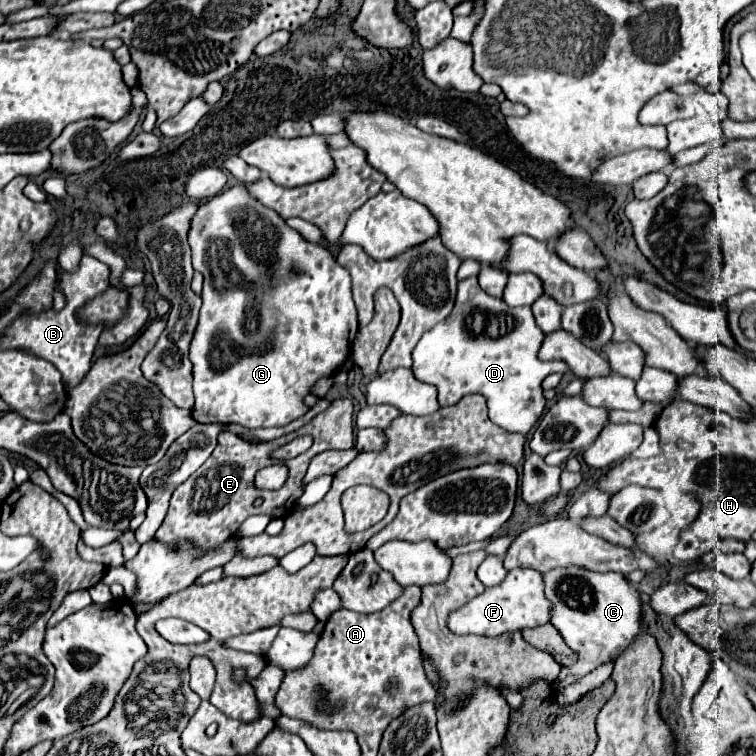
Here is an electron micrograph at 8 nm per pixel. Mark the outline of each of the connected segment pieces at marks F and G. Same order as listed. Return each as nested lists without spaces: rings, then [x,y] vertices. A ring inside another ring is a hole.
[[[514,568],[506,574],[504,582],[486,588],[480,596],[472,598],[448,616],[448,628],[454,634],[478,634],[496,638],[506,632],[520,632],[548,624],[552,618],[552,604],[544,594],[542,574],[530,568]]]
[[[242,184],[232,186],[224,190],[222,194],[210,198],[206,204],[200,206],[198,214],[192,220],[192,230],[188,234],[188,242],[192,248],[192,264],[194,270],[204,274],[204,286],[202,286],[202,308],[200,308],[200,320],[190,344],[190,362],[192,362],[192,374],[194,374],[194,396],[196,404],[192,408],[192,416],[196,422],[208,424],[208,422],[218,422],[218,424],[240,424],[244,428],[272,428],[272,426],[286,426],[294,422],[296,418],[304,416],[310,408],[304,404],[304,396],[310,394],[312,386],[326,376],[334,376],[340,366],[348,360],[352,352],[352,342],[358,334],[358,314],[356,306],[352,300],[352,284],[350,284],[350,274],[334,260],[328,248],[316,242],[308,242],[302,238],[300,232],[294,228],[286,226],[284,218],[280,218],[274,210],[262,206],[252,198]],[[256,244],[262,244],[260,252],[254,250]]]

